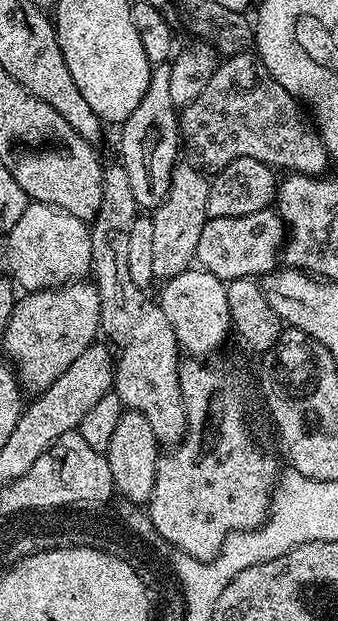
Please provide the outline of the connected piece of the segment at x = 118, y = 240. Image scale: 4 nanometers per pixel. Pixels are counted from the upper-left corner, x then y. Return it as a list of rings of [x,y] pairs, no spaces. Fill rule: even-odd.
[[[115,163],[105,167],[102,206],[90,224],[90,272],[93,277],[96,275],[100,327],[113,345],[120,344],[120,356],[118,352],[114,360],[114,391],[120,395],[125,409],[143,414],[161,445],[175,446],[181,443],[186,427],[180,389],[182,349],[176,341],[174,326],[170,326],[166,314],[162,314],[159,303],[155,299],[148,300],[149,293],[134,286],[130,278],[128,244],[138,209],[134,190],[130,190],[130,174],[126,174],[123,163]]]

